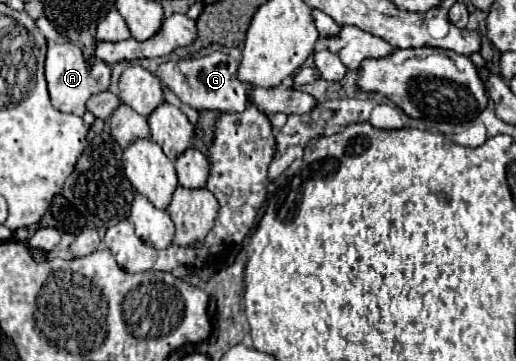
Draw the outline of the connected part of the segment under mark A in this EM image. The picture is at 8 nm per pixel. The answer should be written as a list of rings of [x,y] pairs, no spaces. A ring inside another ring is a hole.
[[[50,43],[47,46],[46,53],[46,81],[48,91],[50,91],[50,99],[52,105],[62,111],[62,113],[72,113],[72,115],[84,115],[86,113],[86,101],[100,93],[100,91],[108,91],[110,89],[110,79],[112,79],[112,69],[92,57],[90,61],[84,57],[82,49],[72,45],[72,43]]]

